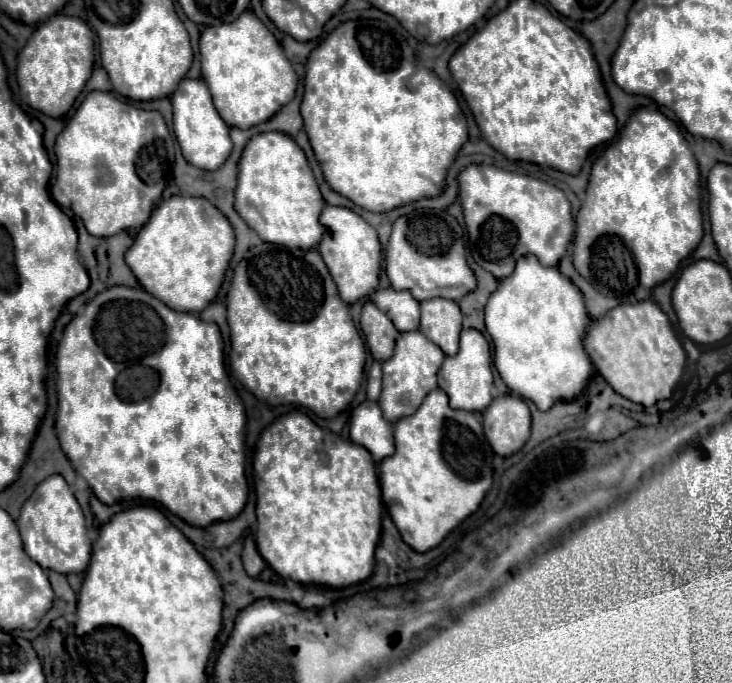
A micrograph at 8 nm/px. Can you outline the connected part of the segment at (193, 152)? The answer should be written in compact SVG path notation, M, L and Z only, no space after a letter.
M186 77L172 93L170 101L174 107L174 135L178 139L184 159L202 171L218 169L232 153L232 139L230 139L230 127L222 121L216 107L212 105L212 97L206 83L202 79Z

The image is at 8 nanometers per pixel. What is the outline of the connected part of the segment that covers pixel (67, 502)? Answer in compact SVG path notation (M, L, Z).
M52 475L36 487L32 497L24 503L16 523L28 557L34 559L40 567L64 575L86 571L86 565L90 563L92 543L86 535L82 509L62 475Z

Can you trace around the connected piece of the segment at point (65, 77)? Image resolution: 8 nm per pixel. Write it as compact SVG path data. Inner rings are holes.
M54 15L32 33L18 55L16 77L20 85L20 99L48 117L64 117L80 95L84 83L90 79L92 67L94 35L90 27L78 17Z

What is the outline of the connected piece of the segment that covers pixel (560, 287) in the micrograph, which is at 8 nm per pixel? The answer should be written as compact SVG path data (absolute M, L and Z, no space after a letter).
M534 255L518 259L514 273L500 279L498 289L490 295L486 305L486 329L494 341L494 365L500 377L512 393L534 401L540 411L548 411L558 401L572 401L592 377L594 367L582 345L588 325L590 317L578 287L556 267L540 265Z

